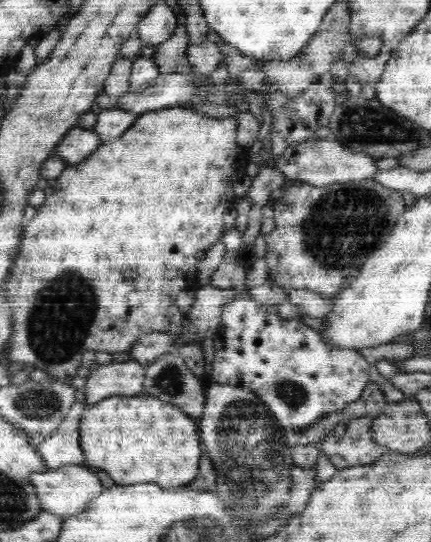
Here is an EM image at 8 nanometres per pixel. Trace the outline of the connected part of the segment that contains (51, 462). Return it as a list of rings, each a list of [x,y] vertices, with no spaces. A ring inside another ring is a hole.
[[[75,402],[62,424],[39,444],[39,456],[42,456],[46,468],[53,470],[61,466],[81,465],[86,458],[81,449],[80,422],[87,408],[87,403]]]

